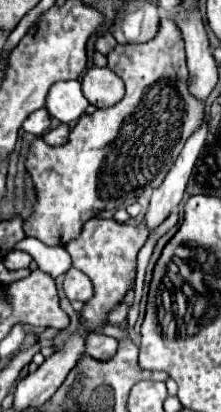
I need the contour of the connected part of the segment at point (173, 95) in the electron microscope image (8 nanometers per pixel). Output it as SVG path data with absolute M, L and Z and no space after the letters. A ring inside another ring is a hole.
M161 18L159 32L153 40L145 44L117 44L107 54L107 58L109 68L127 86L125 98L111 108L95 110L93 114L83 114L75 128L69 132L69 140L63 146L49 146L43 142L43 138L35 138L29 142L29 156L25 166L33 178L37 202L33 204L33 214L24 221L23 228L26 236L37 238L47 246L65 246L69 240L79 236L83 224L89 218L97 216L103 210L113 210L135 202L145 186L157 188L163 182L171 164L175 164L179 152L183 150L183 144L187 142L187 136L191 136L191 132L195 132L195 128L199 128L203 120L205 104L201 100L195 100L187 88L183 38L177 24L171 18ZM111 142L117 142L117 154L111 154L111 146L105 146Z

